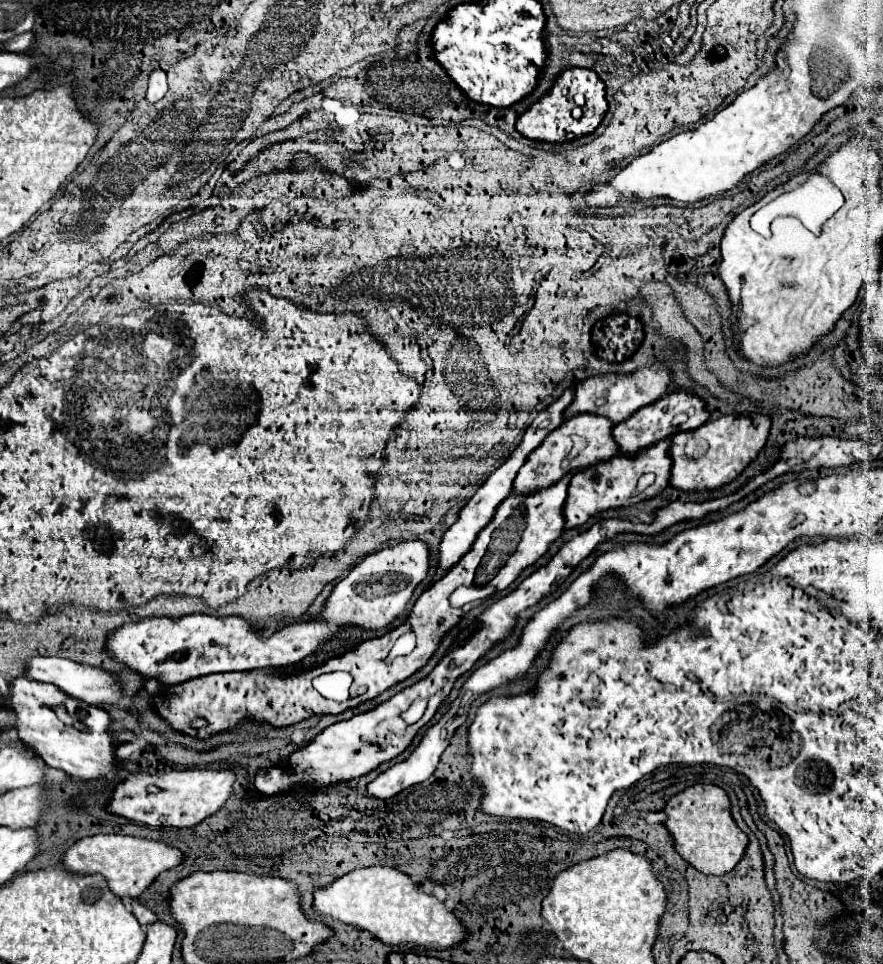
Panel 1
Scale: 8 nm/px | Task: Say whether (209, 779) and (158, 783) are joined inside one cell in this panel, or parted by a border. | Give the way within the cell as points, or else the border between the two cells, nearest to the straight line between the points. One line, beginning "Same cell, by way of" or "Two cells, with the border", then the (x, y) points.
Same cell, by way of (183, 784)

